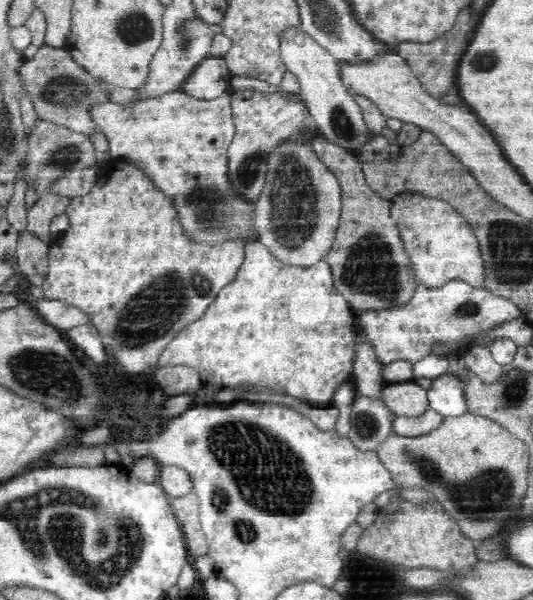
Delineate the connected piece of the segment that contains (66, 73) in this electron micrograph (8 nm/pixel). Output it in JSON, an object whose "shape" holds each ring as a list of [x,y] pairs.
{"shape":[[[50,46],[39,47],[38,51],[31,59],[24,60],[19,67],[19,77],[23,80],[24,88],[31,96],[31,100],[37,116],[42,120],[62,125],[71,131],[85,134],[87,137],[99,132],[98,125],[94,123],[94,119],[90,118],[90,106],[94,104],[104,104],[108,102],[108,93],[104,88],[104,84],[90,72],[86,71],[86,67],[74,62],[71,52],[66,48],[52,48]]]}

